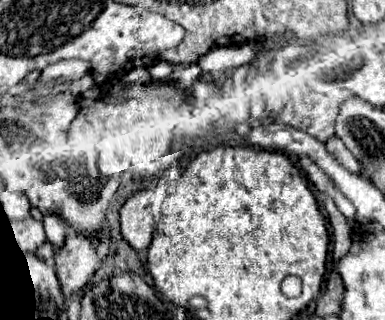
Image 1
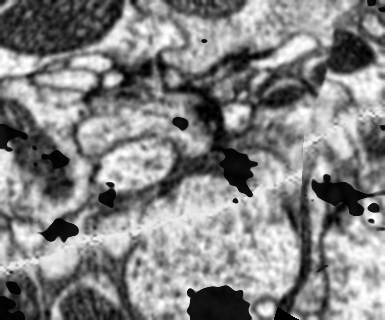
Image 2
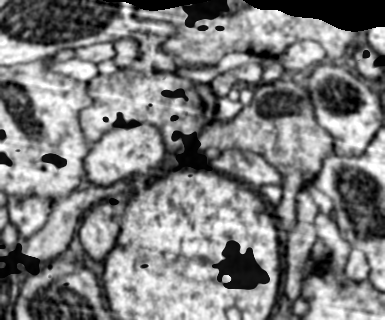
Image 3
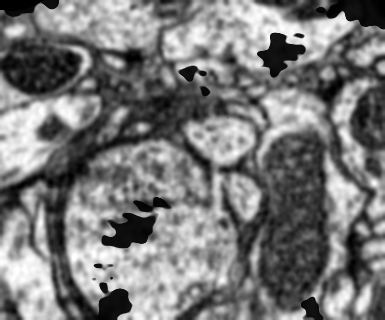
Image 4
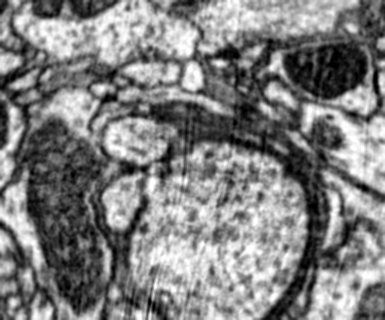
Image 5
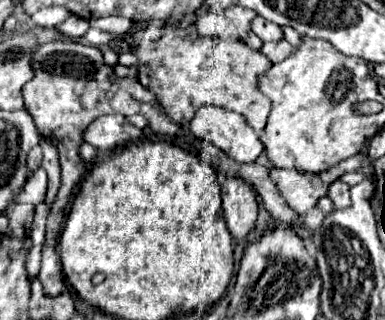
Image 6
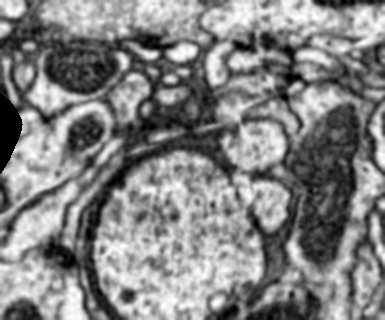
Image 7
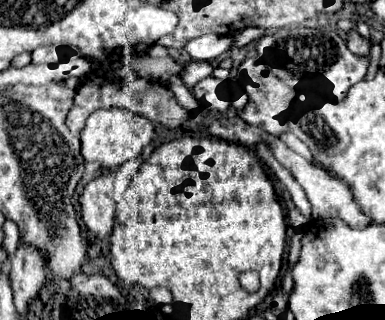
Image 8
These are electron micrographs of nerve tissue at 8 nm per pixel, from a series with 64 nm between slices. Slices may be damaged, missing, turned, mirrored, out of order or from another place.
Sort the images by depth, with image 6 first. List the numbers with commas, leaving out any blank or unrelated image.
6, 3, 2, 1, 8, 7, 5, 4

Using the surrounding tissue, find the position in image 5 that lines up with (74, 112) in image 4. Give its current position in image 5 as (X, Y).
(293, 117)

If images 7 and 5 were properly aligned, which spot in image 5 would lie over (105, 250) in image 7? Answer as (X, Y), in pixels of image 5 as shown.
(291, 241)

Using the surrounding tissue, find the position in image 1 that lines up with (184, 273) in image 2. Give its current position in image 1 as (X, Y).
(208, 257)

